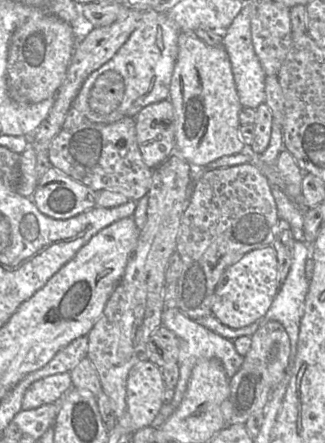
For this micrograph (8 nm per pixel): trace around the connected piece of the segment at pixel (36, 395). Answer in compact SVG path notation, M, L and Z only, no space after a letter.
M70 372L50 375L33 382L25 391L21 410L31 410L45 404L60 403L63 395L72 388Z

